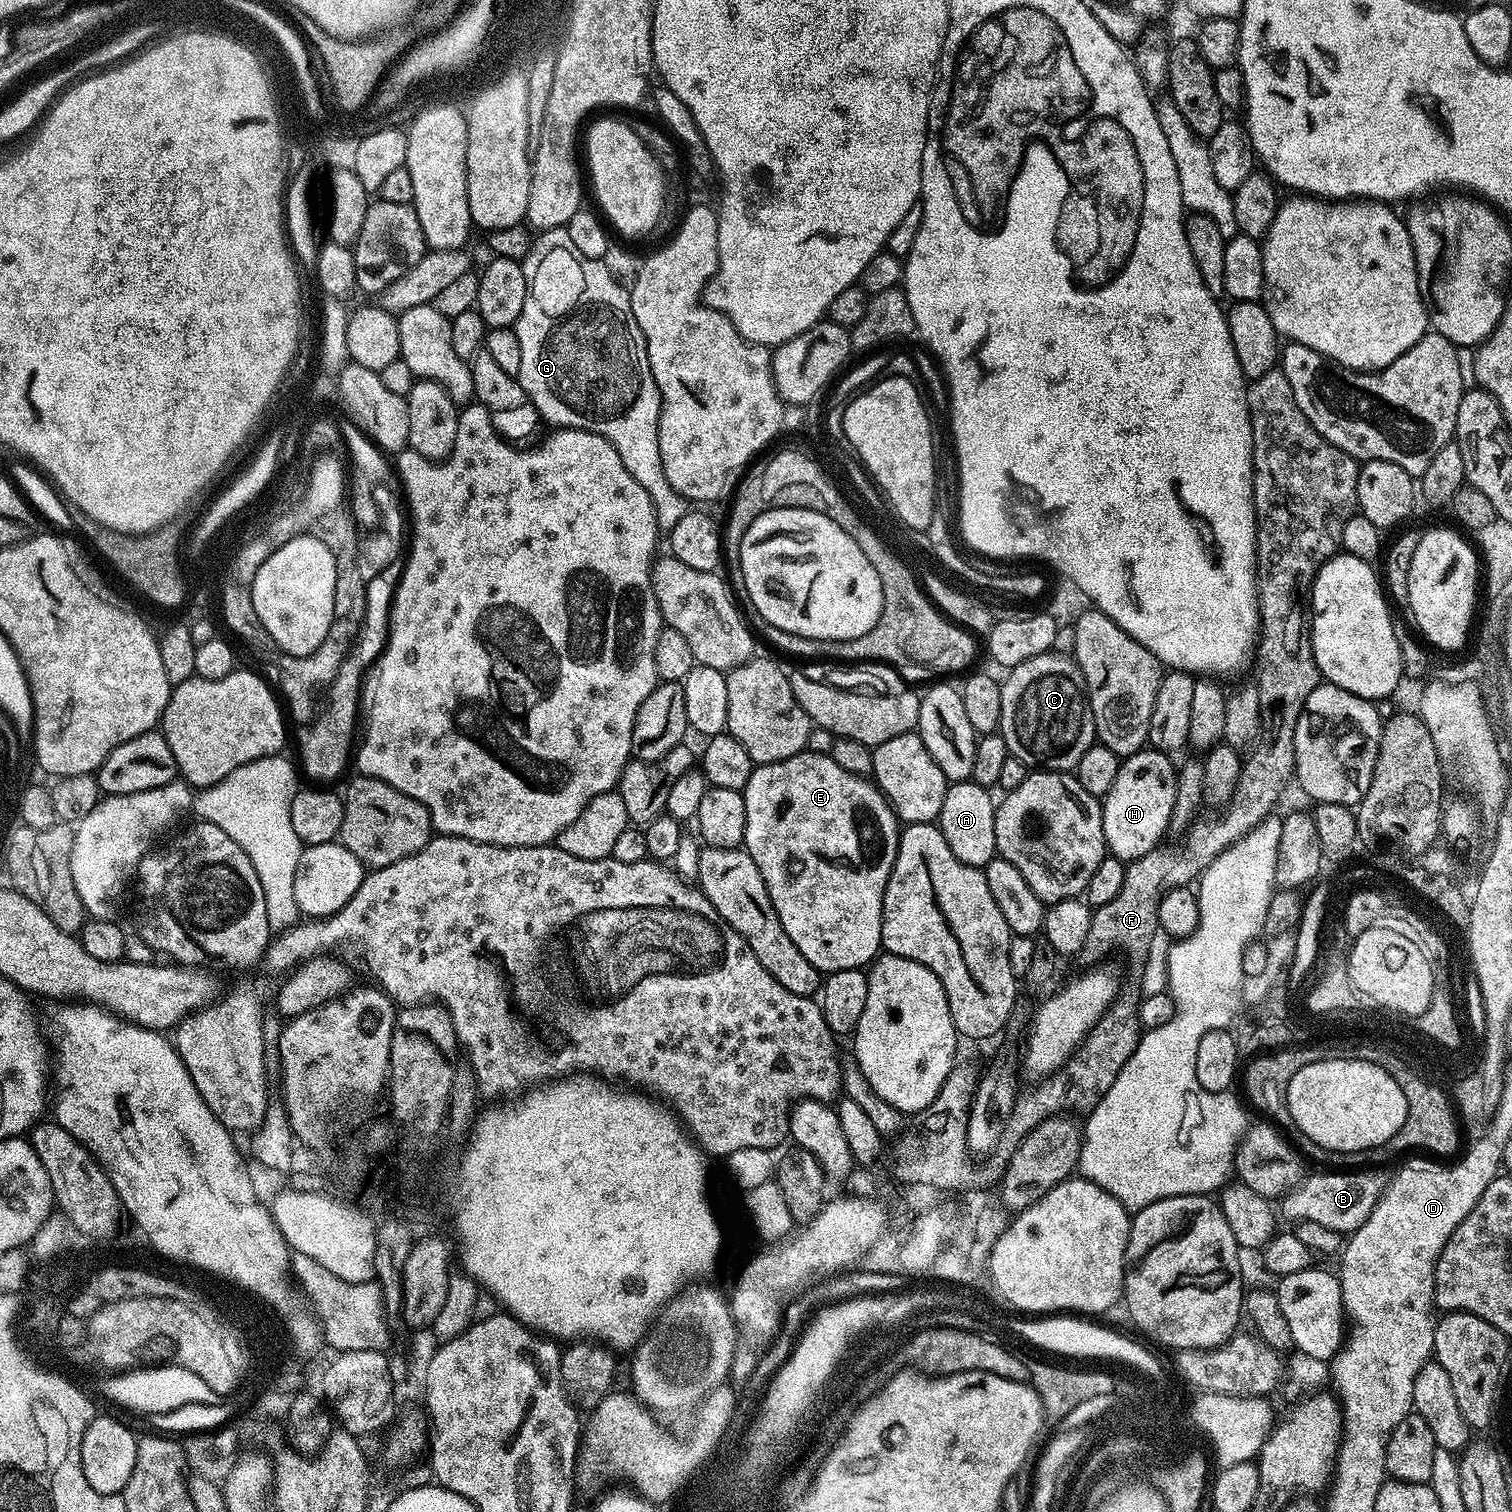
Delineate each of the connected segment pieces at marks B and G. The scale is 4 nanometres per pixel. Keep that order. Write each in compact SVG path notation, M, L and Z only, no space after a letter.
M1330 1170L1328 1174L1312 1173L1296 1191L1283 1199L1281 1211L1293 1220L1310 1220L1341 1234L1351 1234L1365 1224L1387 1188L1388 1176L1382 1170Z
M552 228L548 232L540 232L533 239L532 249L528 251L522 263L528 289L526 290L526 306L522 306L522 314L514 325L518 334L518 342L522 345L522 366L518 377L519 391L528 395L525 396L527 403L535 406L541 421L546 422L546 420L549 420L550 423L556 424L552 426L560 430L580 428L583 432L593 432L611 442L614 450L618 450L618 454L622 458L622 466L626 466L626 470L630 474L634 474L634 482L638 482L638 486L642 486L642 490L646 490L646 494L650 494L650 502L654 506L654 514L656 515L657 529L661 533L671 534L674 526L678 526L678 522L682 522L682 518L690 510L690 502L682 494L678 494L678 490L674 490L674 486L670 486L666 482L666 470L662 470L662 454L658 450L660 388L654 382L654 374L650 370L650 358L646 350L646 342L642 330L634 318L629 289L619 279L610 274L610 270L606 268L602 260L591 260L582 254L578 254L578 250L574 250L574 242L570 242L570 234L559 228Z

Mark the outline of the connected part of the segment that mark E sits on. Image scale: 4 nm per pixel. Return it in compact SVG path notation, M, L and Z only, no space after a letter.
M799 752L797 756L786 758L782 762L761 764L753 767L750 782L743 790L746 806L746 826L744 827L743 847L754 858L754 866L758 866L758 874L762 874L762 882L766 882L766 890L770 894L770 902L782 922L782 930L790 934L790 942L806 954L806 962L810 962L822 974L846 970L847 968L864 968L871 965L881 951L880 931L882 930L882 906L886 882L892 873L896 861L896 847L900 841L901 825L896 819L892 805L884 797L884 793L876 787L871 779L855 776L850 770L842 770L831 755L823 752Z

